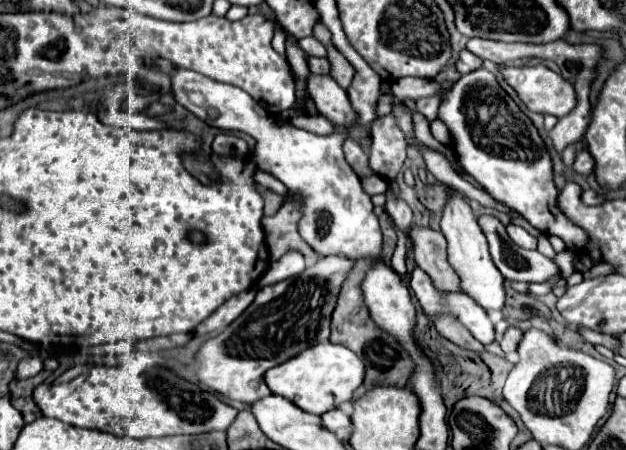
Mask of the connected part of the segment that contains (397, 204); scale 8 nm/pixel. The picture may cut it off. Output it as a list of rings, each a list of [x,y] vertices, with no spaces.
[[[388,191],[386,197],[388,197],[388,201],[386,201],[386,211],[388,211],[388,215],[392,217],[394,225],[396,225],[396,227],[406,235],[406,239],[408,239],[408,229],[410,229],[410,225],[412,225],[412,211],[410,211],[410,207],[408,207],[402,199],[394,199],[394,197],[392,197],[392,191]]]

